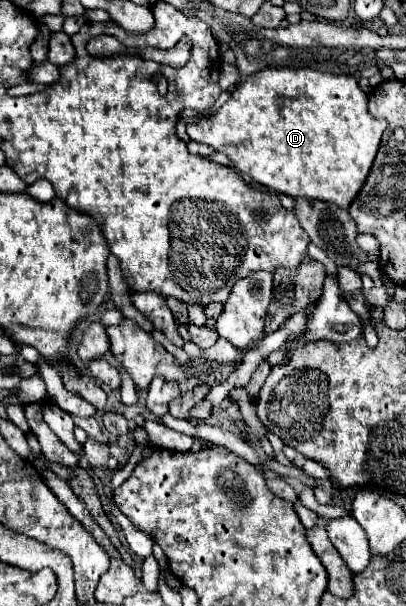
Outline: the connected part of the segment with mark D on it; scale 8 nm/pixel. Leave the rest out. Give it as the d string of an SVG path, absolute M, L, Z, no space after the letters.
M263 69L263 73L253 73L245 81L239 81L215 115L187 125L193 141L207 143L225 153L233 161L233 167L251 181L291 197L331 201L341 209L351 205L365 183L385 129L387 121L379 121L367 113L367 93L355 77L335 77L331 73L315 73L315 69Z

